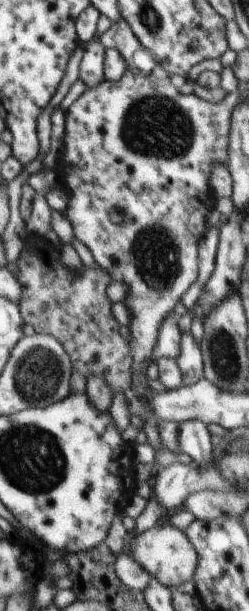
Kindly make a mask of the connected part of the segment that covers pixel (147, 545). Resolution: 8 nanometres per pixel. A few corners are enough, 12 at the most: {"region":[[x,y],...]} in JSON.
{"region":[[161,521],[129,542],[128,555],[168,588],[192,581],[197,553]]}

